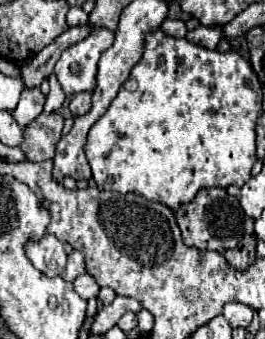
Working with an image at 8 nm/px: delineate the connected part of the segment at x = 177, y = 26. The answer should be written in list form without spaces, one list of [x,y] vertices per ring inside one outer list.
[[[164,21],[164,23],[162,23],[162,29],[164,29],[168,35],[174,35],[174,37],[184,37],[184,35],[188,33],[184,21]]]

